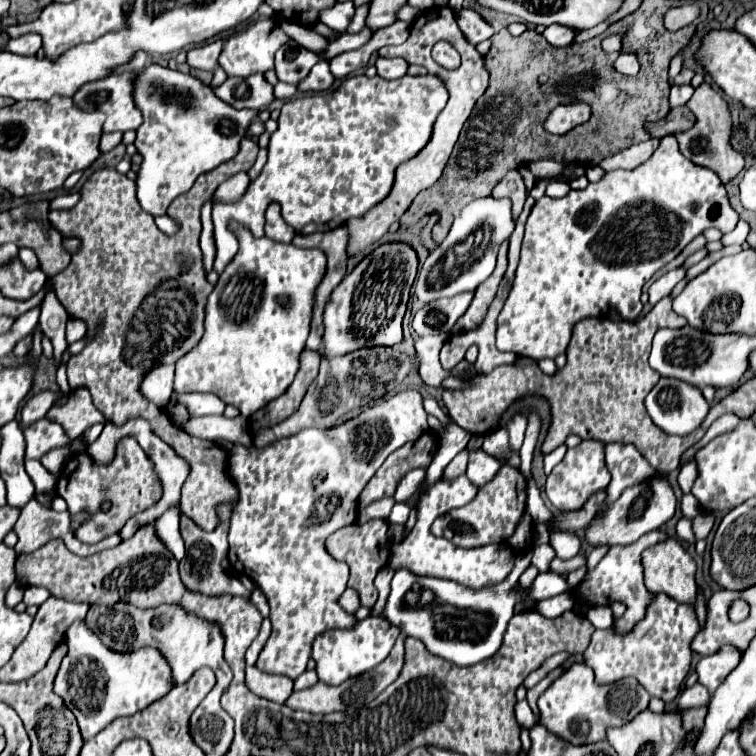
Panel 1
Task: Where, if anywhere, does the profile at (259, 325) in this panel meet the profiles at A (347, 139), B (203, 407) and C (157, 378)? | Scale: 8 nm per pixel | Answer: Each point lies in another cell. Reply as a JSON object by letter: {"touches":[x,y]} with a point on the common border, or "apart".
{"A":{"touches":[238,239]},"B":{"touches":[203,391]},"C":{"touches":[174,378]}}

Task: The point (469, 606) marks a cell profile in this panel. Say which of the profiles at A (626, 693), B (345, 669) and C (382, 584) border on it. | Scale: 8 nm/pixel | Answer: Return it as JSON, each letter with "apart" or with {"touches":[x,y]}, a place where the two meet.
{"A":"apart","B":{"touches":[392,623]},"C":{"touches":[390,590]}}

